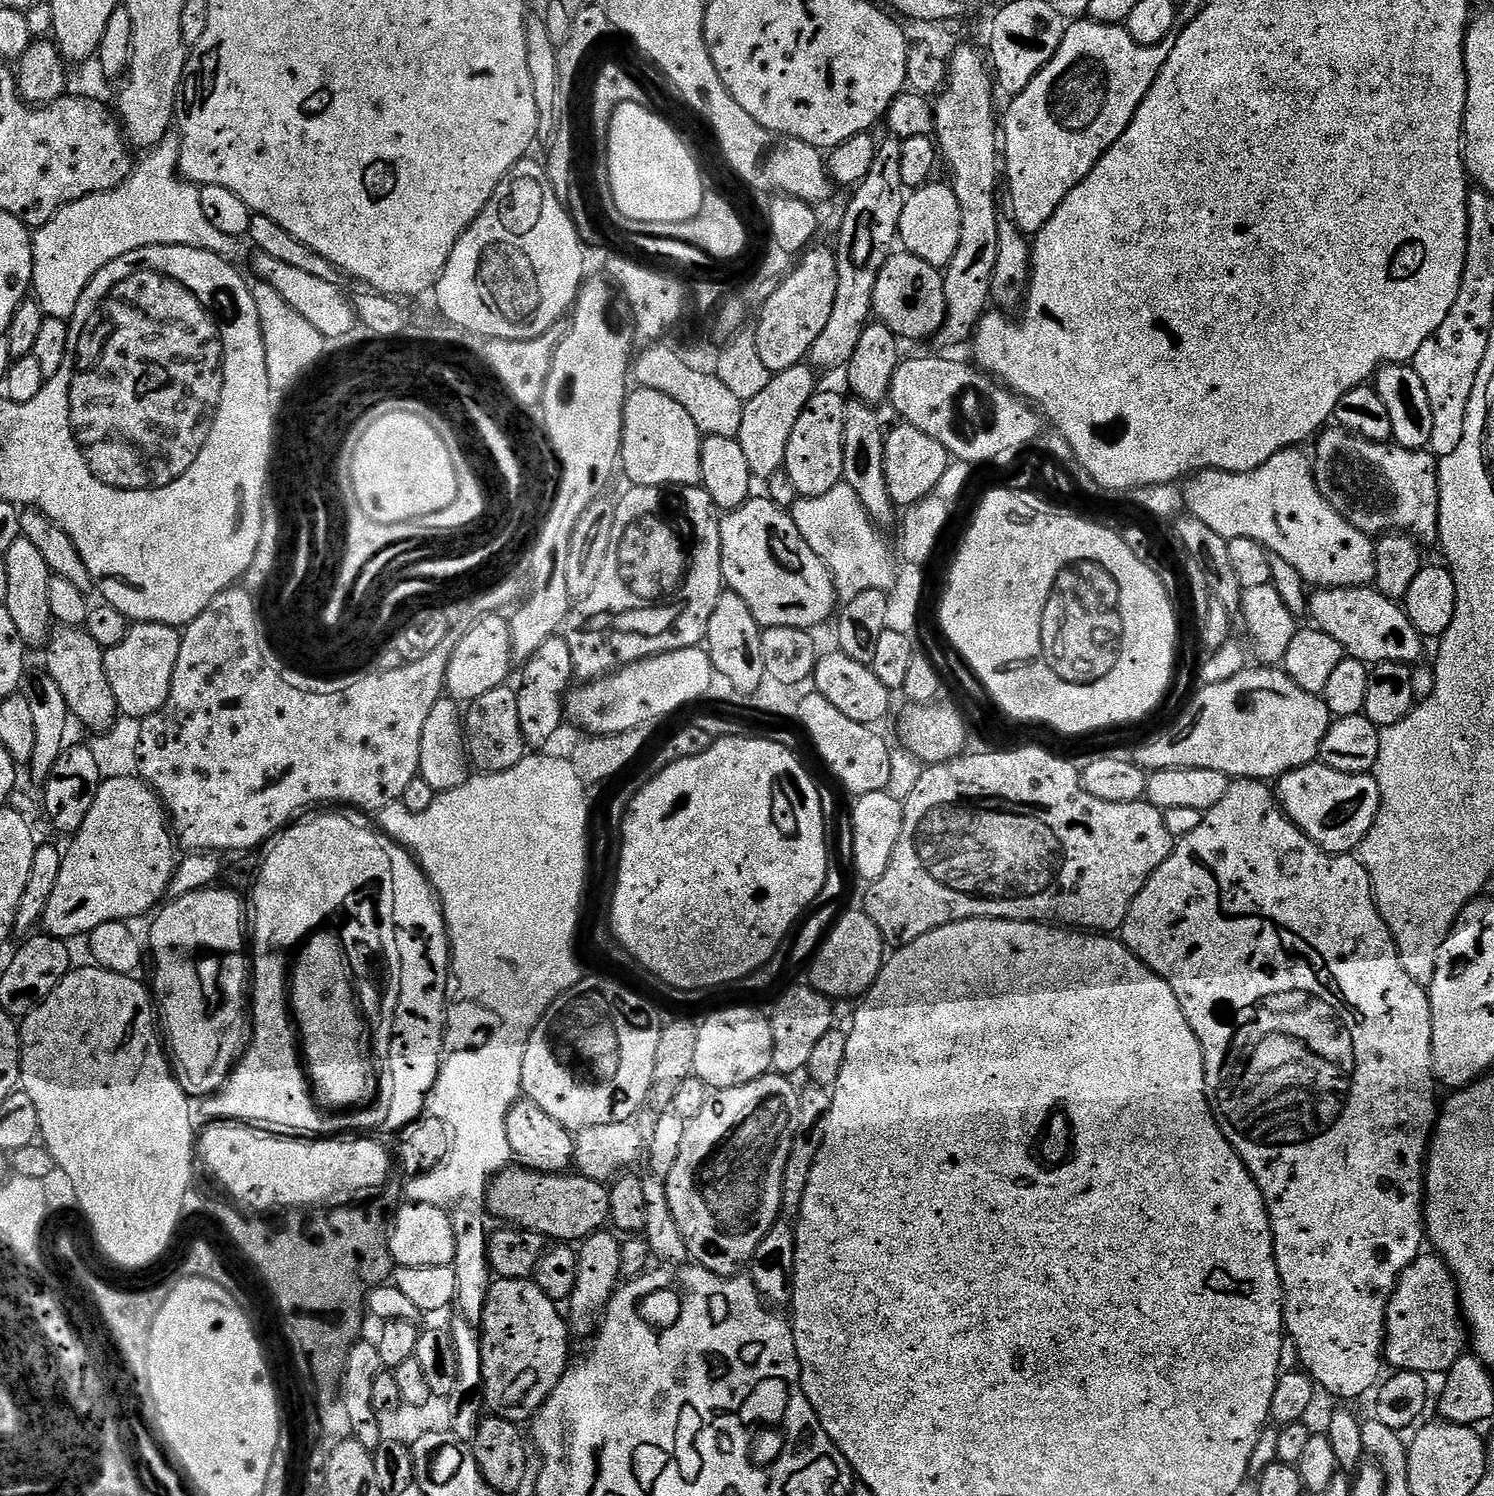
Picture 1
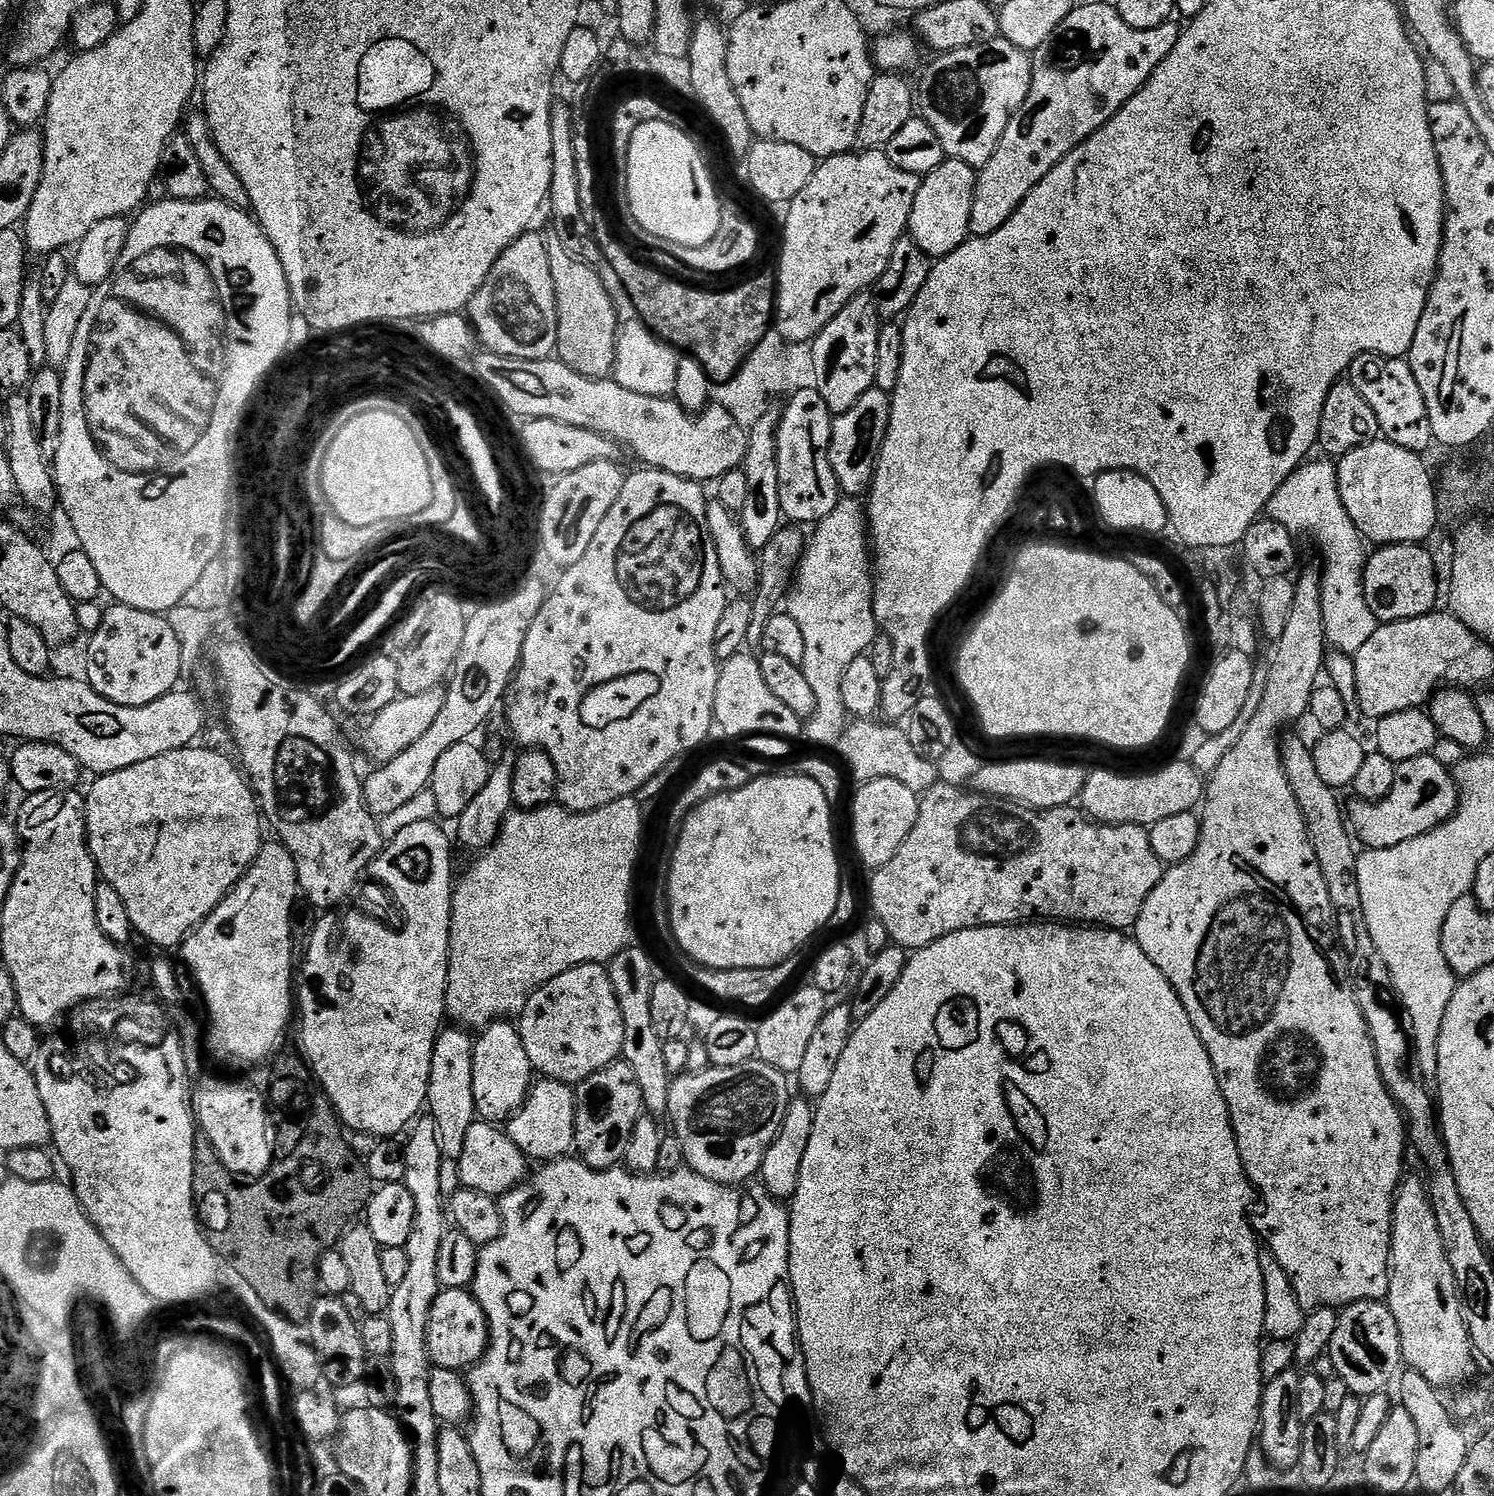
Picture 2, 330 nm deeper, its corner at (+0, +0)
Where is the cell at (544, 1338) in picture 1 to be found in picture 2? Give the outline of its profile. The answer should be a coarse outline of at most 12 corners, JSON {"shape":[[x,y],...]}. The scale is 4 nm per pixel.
{"shape":[[468,1288],[430,1310],[433,1365],[471,1369],[488,1349],[488,1315]]}

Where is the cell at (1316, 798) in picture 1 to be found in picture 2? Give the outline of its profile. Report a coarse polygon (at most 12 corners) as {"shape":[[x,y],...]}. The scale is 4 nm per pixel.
{"shape":[[1399,761],[1388,796],[1360,802],[1368,848],[1410,842],[1456,813],[1453,769]]}

